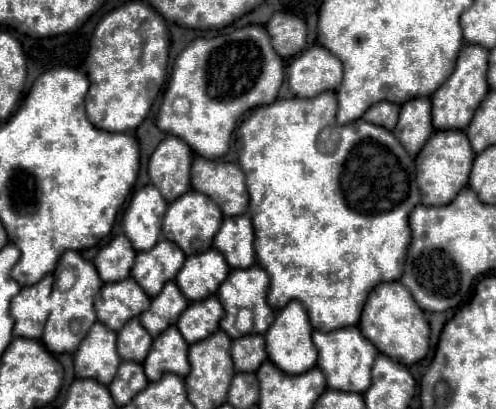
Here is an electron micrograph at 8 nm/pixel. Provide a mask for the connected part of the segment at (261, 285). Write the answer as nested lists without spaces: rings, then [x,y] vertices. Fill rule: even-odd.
[[[257,264],[251,266],[251,268],[245,268],[245,270],[231,270],[227,280],[219,286],[219,292],[217,292],[217,298],[219,298],[219,302],[225,308],[225,316],[219,322],[221,330],[225,330],[231,338],[237,338],[239,332],[233,326],[235,324],[235,316],[237,316],[239,308],[249,308],[249,310],[253,310],[253,320],[255,320],[253,332],[255,334],[265,334],[267,328],[271,326],[271,320],[275,320],[275,310],[267,304],[267,286],[269,286],[269,276]]]

